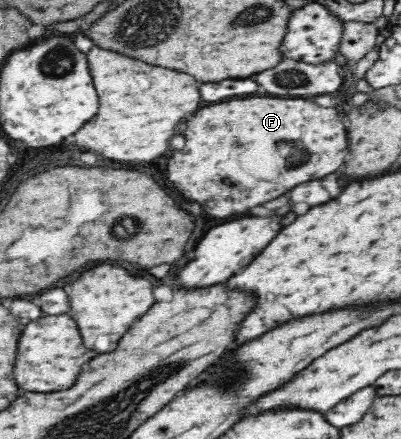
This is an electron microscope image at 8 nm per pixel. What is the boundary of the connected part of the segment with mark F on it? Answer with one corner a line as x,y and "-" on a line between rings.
245,98
213,104
201,108
193,118
187,120
183,136
187,146
171,156
167,166
169,182
173,182
173,186
185,198
199,202
205,212
215,218
225,218
235,212
249,210
283,196
299,184
333,174
344,164
347,159
345,156
350,154
347,130
339,120
337,110
323,108
305,98

